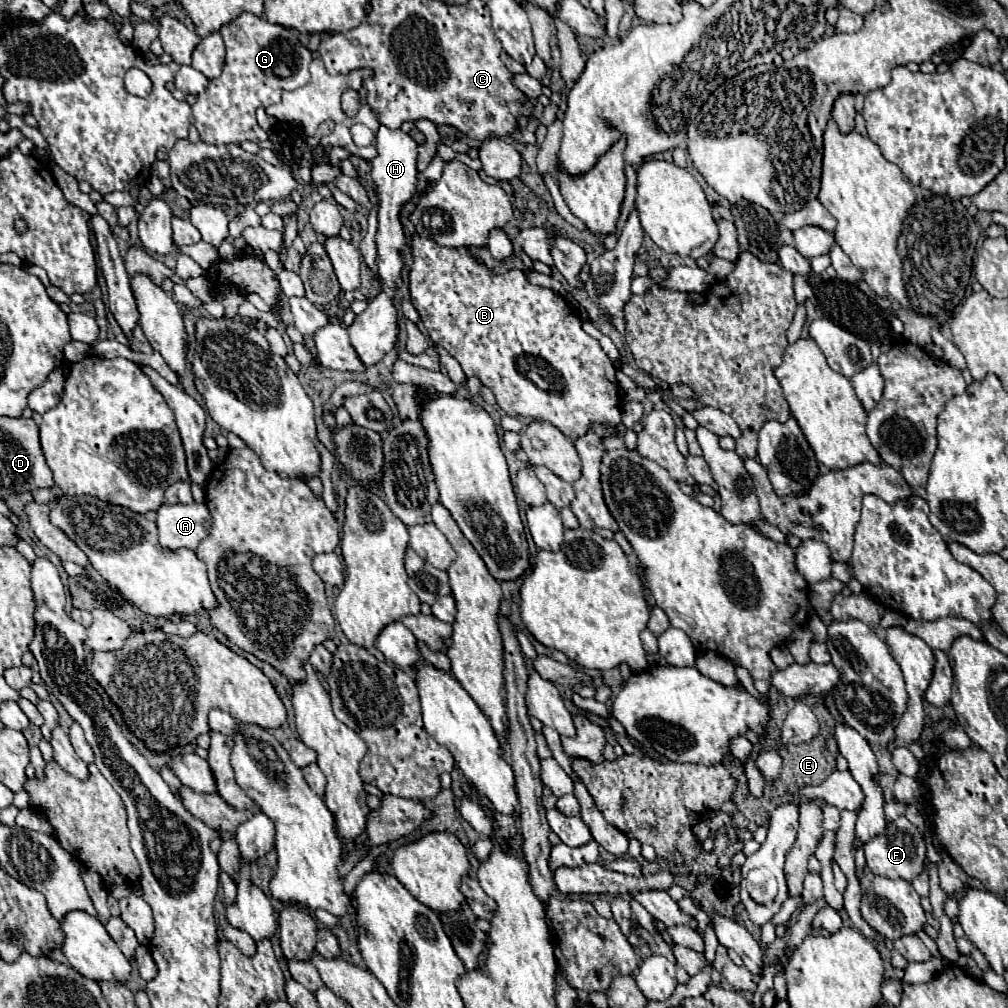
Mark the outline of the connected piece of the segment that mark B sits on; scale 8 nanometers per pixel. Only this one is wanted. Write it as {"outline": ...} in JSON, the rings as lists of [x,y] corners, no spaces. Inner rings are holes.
{"outline":[[[414,234],[410,248],[410,300],[418,310],[428,336],[460,362],[468,378],[474,376],[484,386],[492,388],[498,406],[508,416],[528,416],[550,422],[572,440],[582,436],[592,422],[610,426],[620,424],[622,396],[620,388],[616,388],[616,368],[598,340],[582,330],[582,320],[572,308],[568,308],[560,294],[530,284],[528,276],[516,268],[504,274],[494,274],[464,246],[446,248],[430,238]]]}

